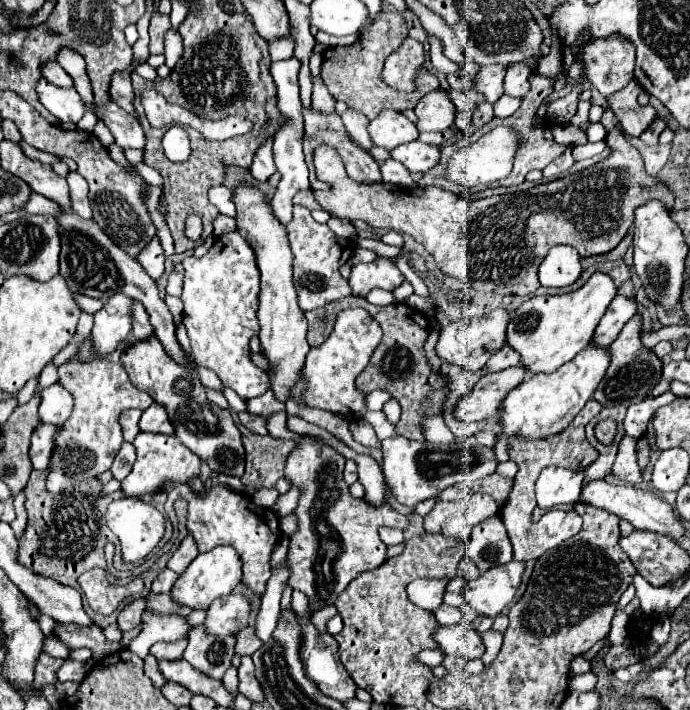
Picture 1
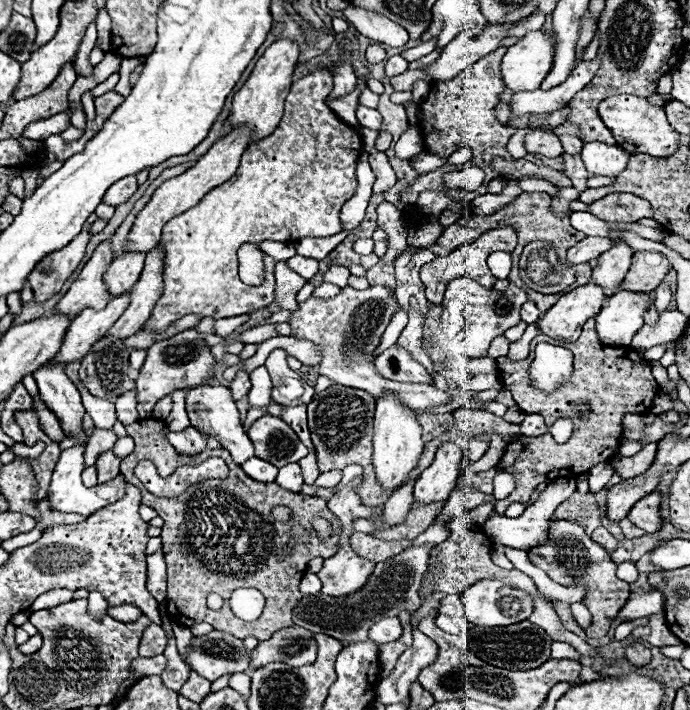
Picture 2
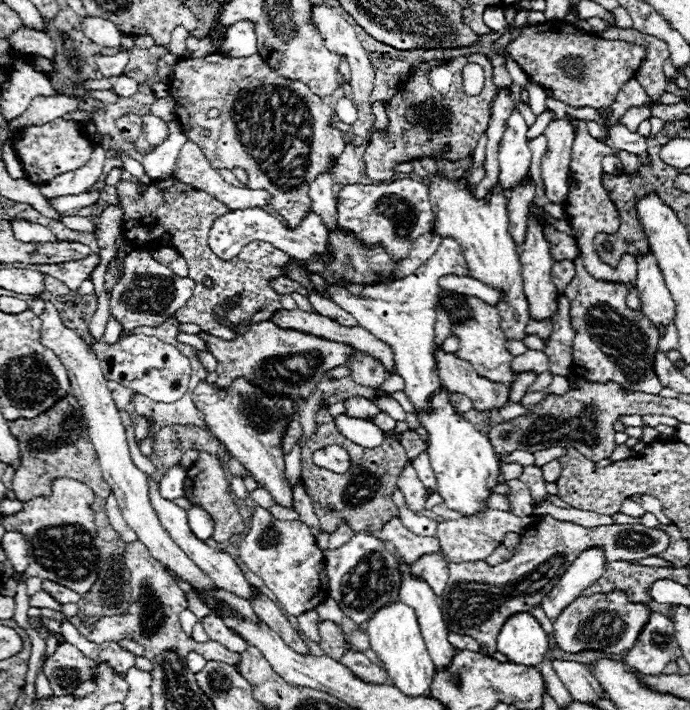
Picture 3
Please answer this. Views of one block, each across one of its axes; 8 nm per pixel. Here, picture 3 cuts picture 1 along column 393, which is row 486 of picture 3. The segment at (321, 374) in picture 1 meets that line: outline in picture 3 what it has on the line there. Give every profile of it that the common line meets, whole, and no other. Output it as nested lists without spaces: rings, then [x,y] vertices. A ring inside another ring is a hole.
[[[422,452],[420,458],[416,458],[412,462],[416,474],[418,474],[418,480],[428,488],[428,490],[436,490],[436,476],[434,476],[434,470],[430,466],[430,460],[428,460],[428,454]]]

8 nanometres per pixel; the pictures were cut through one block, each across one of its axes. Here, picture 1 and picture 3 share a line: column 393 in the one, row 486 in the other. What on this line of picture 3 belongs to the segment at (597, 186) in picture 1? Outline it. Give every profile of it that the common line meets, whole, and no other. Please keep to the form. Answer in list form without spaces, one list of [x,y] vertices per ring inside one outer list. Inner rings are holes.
[[[200,452],[200,458],[188,468],[186,482],[184,482],[184,496],[194,506],[204,508],[212,516],[212,520],[214,520],[214,534],[212,534],[212,538],[216,542],[226,542],[230,536],[244,532],[244,520],[238,514],[238,506],[234,504],[234,498],[232,498],[232,490],[230,490],[230,482],[226,478],[226,472],[224,472],[222,464],[212,454]]]

